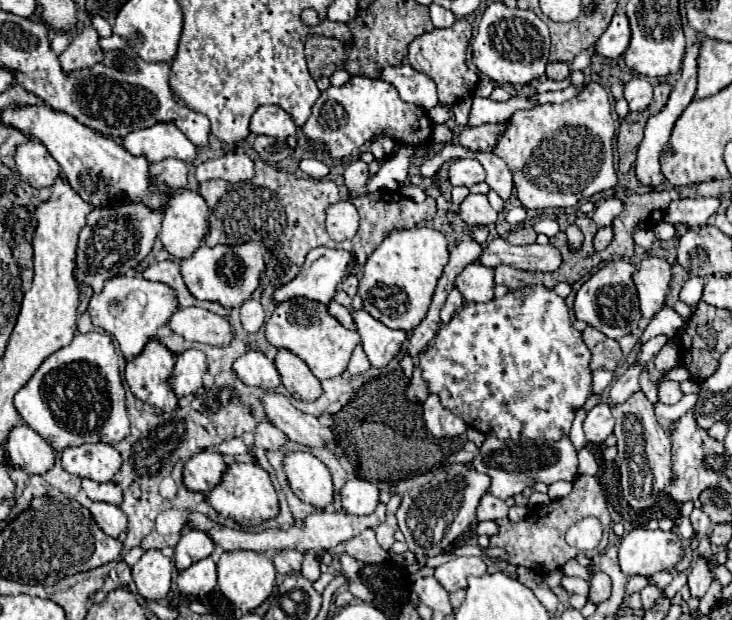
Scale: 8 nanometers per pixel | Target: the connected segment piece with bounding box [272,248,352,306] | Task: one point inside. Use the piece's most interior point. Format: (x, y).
(324, 268)

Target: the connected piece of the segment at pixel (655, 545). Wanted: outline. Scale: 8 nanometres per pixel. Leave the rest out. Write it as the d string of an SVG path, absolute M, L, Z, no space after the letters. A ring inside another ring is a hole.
M636 528L622 538L618 560L626 576L650 576L674 568L682 560L682 538L672 530Z

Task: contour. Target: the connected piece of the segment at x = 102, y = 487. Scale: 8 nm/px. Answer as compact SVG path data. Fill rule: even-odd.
M84 478L82 480L82 490L94 502L108 502L108 504L114 504L114 506L120 506L120 502L122 502L122 490L120 490L120 486L116 482L98 484L94 480Z

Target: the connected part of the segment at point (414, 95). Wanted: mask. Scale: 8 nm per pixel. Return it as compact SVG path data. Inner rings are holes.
M404 62L400 66L384 68L380 72L380 78L390 82L398 90L398 94L404 102L412 102L412 104L424 108L426 112L430 108L438 106L434 82L426 74L416 72L408 62Z

